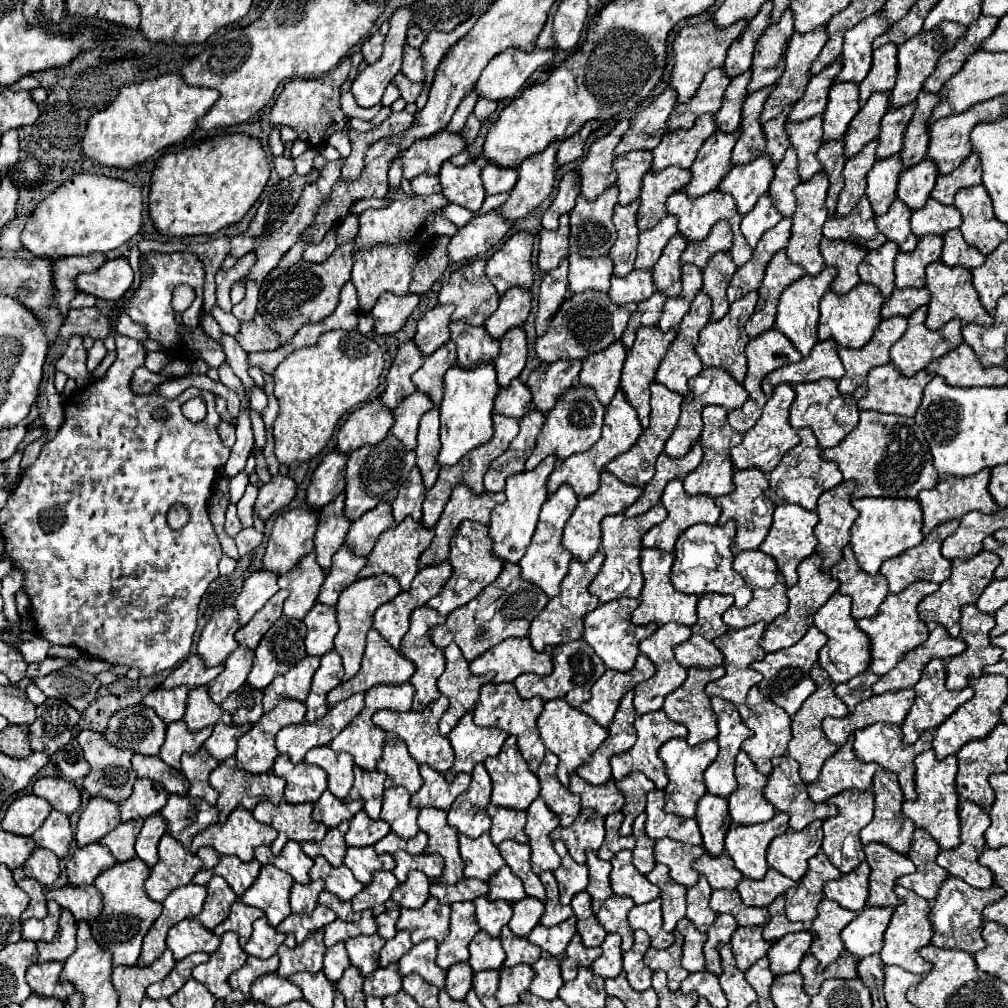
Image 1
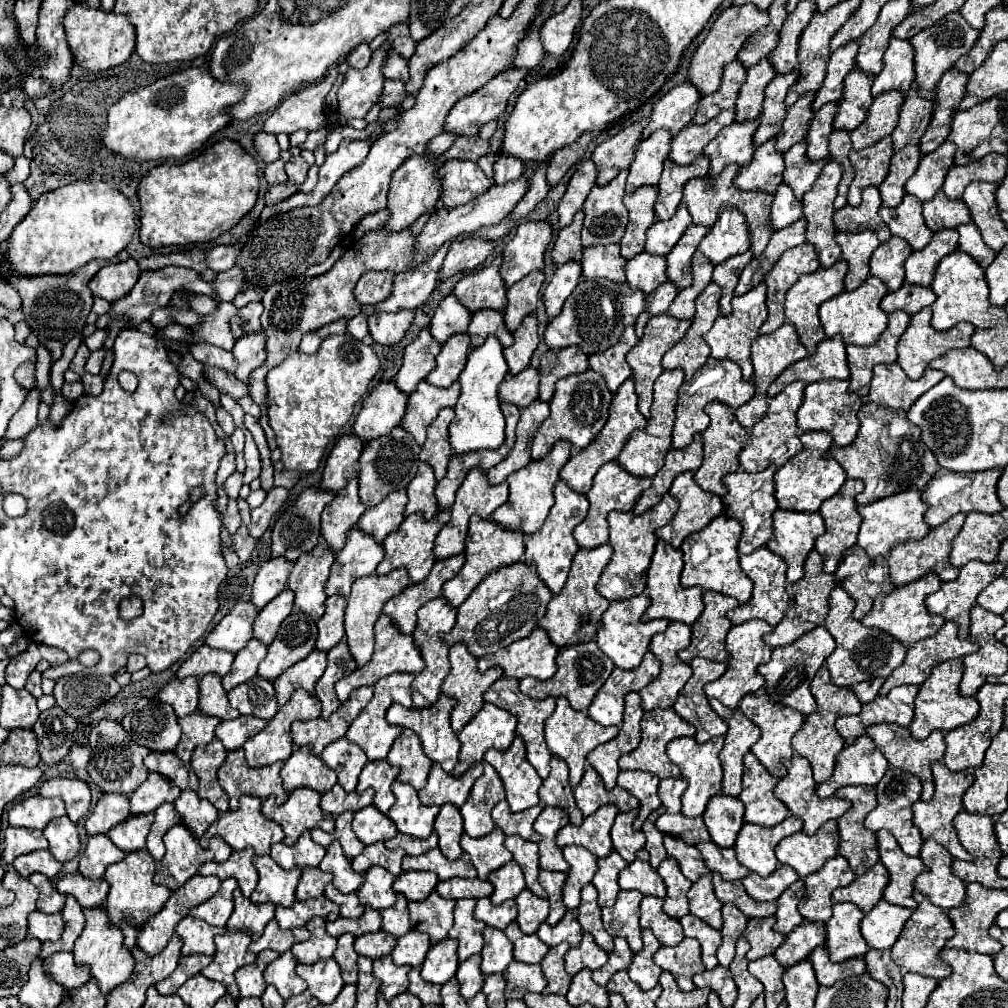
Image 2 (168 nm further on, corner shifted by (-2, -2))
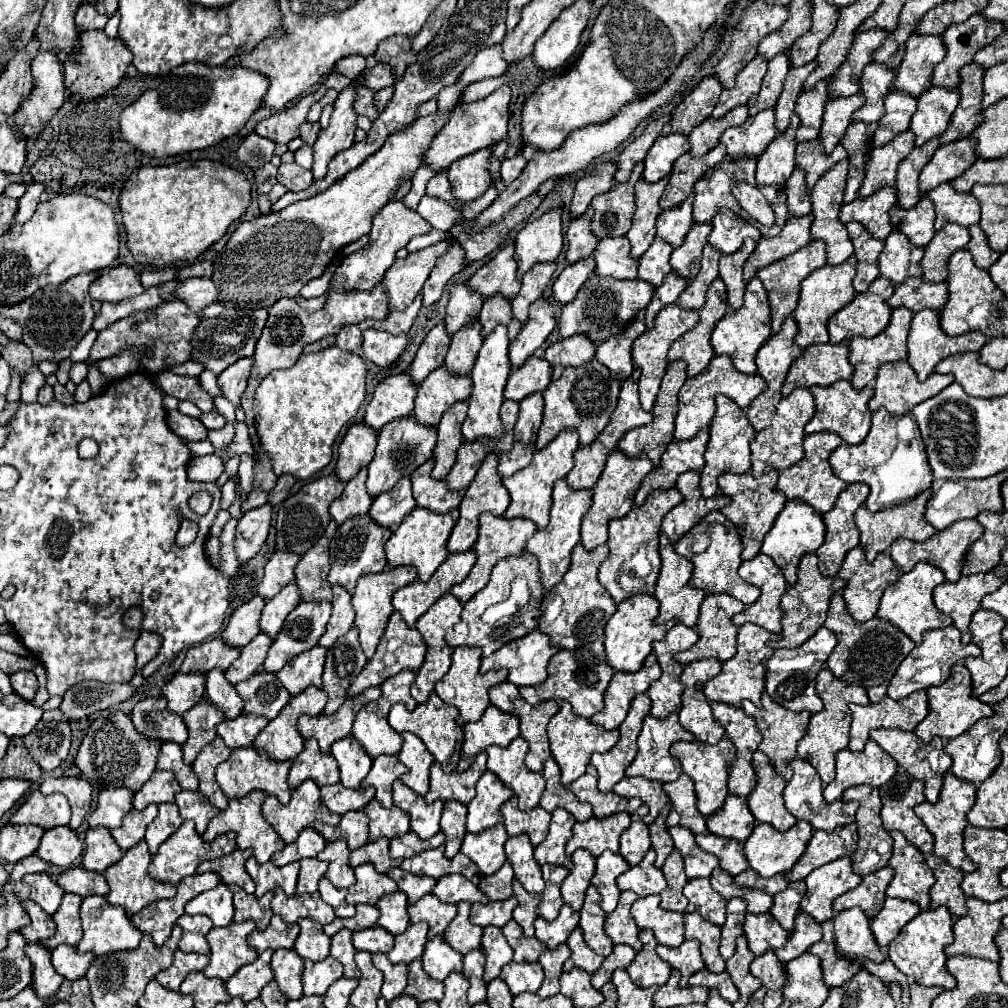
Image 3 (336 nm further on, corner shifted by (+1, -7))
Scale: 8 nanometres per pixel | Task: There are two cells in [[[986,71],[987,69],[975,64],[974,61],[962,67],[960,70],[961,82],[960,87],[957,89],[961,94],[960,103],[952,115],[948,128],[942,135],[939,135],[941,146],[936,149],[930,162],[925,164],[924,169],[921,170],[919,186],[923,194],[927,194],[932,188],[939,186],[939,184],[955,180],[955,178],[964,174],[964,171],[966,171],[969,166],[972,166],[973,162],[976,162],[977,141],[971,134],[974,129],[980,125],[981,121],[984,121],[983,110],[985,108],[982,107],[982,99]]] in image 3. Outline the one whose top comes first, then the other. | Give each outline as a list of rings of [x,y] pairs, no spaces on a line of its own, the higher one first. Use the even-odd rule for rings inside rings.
[[[974,61],[960,70],[960,103],[952,115],[948,128],[939,135],[941,145],[971,136],[974,129],[984,121],[982,107],[983,83],[987,69]]]
[[[973,136],[944,144],[936,149],[930,162],[924,165],[919,177],[923,194],[939,184],[951,182],[964,174],[977,159],[977,141]]]

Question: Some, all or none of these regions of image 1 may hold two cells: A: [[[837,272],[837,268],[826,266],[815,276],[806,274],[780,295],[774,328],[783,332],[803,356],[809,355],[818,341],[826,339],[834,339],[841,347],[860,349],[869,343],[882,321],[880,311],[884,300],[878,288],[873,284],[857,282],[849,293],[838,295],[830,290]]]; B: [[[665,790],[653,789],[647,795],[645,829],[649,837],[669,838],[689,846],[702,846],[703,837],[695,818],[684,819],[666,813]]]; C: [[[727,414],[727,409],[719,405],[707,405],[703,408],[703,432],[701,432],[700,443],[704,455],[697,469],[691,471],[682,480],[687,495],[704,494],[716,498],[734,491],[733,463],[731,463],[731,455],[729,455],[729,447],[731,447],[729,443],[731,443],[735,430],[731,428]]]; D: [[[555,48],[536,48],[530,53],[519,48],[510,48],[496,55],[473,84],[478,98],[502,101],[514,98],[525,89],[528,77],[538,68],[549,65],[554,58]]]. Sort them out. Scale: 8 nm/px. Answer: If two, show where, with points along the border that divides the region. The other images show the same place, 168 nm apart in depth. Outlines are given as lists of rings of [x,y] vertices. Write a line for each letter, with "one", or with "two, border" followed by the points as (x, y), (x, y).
A: two, border (830, 290), (821, 297), (818, 304), (818, 340)
B: one
C: one
D: one

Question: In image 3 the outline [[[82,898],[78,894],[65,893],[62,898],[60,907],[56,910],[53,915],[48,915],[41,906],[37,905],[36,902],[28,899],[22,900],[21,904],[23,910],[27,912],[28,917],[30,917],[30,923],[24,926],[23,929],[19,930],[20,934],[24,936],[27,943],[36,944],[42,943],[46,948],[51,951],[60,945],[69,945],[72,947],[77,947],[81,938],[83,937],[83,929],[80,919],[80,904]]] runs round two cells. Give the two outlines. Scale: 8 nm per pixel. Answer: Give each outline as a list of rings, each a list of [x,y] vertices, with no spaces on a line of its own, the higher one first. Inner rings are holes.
[[[65,893],[60,907],[51,915],[56,925],[56,933],[51,938],[42,941],[42,944],[51,951],[60,945],[77,947],[83,937],[80,919],[80,904],[82,898],[78,894]]]
[[[30,899],[22,900],[21,904],[23,910],[30,917],[30,923],[19,930],[27,943],[42,943],[42,941],[51,938],[56,933],[54,920],[52,920],[51,915],[42,910],[41,906]]]

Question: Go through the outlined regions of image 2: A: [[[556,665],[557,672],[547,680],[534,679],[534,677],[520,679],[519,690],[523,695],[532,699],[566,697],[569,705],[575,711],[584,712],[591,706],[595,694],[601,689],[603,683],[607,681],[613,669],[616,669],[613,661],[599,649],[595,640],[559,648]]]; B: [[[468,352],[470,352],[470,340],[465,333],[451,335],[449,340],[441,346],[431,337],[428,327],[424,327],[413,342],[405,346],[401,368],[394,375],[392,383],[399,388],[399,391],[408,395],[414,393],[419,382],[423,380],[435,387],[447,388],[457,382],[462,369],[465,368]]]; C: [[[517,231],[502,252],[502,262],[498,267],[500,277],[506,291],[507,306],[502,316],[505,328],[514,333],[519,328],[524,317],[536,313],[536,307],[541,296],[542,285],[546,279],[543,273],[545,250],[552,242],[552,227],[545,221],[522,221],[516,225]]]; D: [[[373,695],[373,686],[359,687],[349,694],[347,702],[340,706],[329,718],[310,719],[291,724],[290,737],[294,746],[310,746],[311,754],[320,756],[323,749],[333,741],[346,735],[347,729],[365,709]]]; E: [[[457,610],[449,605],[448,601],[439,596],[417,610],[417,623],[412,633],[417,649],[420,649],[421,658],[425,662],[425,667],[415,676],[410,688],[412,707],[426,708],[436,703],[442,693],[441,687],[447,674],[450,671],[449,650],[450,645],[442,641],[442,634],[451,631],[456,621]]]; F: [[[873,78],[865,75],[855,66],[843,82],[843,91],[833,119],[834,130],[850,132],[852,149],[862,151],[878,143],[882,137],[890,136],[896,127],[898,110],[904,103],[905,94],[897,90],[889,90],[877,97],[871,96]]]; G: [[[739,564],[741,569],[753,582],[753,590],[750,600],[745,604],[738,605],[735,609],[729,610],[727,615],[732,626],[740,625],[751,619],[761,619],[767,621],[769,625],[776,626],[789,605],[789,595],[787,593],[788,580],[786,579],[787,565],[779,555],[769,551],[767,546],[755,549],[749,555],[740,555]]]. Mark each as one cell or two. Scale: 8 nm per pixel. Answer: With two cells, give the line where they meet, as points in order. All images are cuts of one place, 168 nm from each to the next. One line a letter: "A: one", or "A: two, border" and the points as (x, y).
A: one
B: two, border (441, 346), (434, 356), (434, 366), (424, 379)
C: two, border (542, 270), (529, 272), (507, 288)
D: one
E: one
F: two, border (874, 98), (864, 118), (850, 132)
G: one

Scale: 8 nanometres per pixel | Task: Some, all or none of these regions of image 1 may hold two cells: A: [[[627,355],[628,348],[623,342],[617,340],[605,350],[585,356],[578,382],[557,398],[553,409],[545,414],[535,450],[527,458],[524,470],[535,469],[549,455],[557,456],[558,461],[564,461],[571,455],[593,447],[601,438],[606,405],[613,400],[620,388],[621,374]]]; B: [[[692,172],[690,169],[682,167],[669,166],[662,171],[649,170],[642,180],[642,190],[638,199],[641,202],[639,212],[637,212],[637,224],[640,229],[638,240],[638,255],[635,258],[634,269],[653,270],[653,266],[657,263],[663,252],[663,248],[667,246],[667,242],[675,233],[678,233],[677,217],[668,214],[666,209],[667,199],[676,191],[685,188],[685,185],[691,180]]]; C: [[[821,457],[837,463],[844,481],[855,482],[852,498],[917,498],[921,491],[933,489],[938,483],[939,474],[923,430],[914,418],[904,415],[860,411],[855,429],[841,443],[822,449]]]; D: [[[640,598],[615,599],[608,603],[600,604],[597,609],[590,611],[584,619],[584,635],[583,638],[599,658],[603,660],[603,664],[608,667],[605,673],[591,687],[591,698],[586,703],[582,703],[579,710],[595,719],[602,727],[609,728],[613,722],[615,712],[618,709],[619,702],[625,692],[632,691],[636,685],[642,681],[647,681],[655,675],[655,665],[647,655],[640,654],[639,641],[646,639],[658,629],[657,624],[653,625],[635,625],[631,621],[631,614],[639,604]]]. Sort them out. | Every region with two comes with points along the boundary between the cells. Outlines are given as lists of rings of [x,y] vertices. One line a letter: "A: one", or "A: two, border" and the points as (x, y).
A: two, border (577, 383), (590, 386), (595, 392), (596, 397), (605, 406)
B: two, border (667, 214), (650, 228), (640, 231)
C: one
D: two, border (640, 654), (629, 670), (617, 671), (612, 668), (608, 669)

